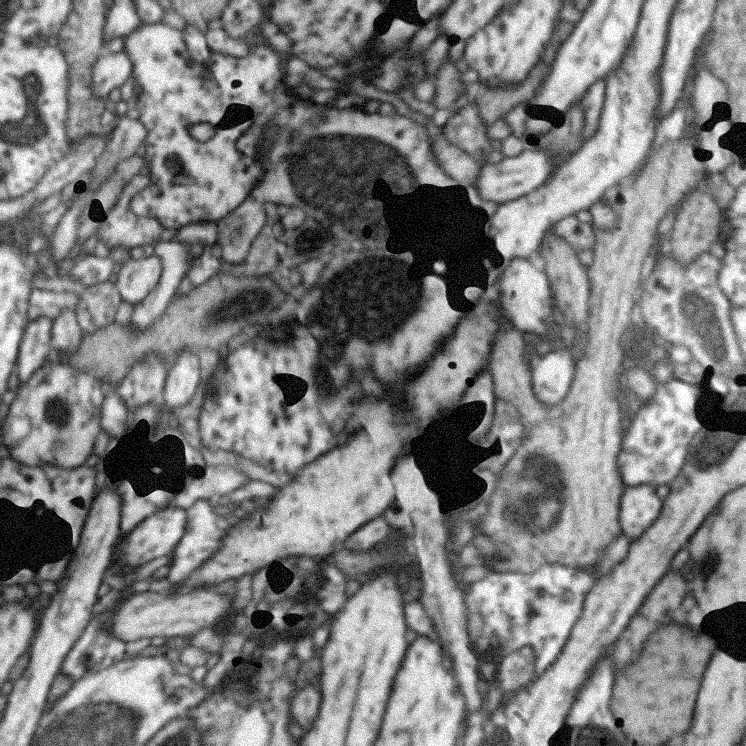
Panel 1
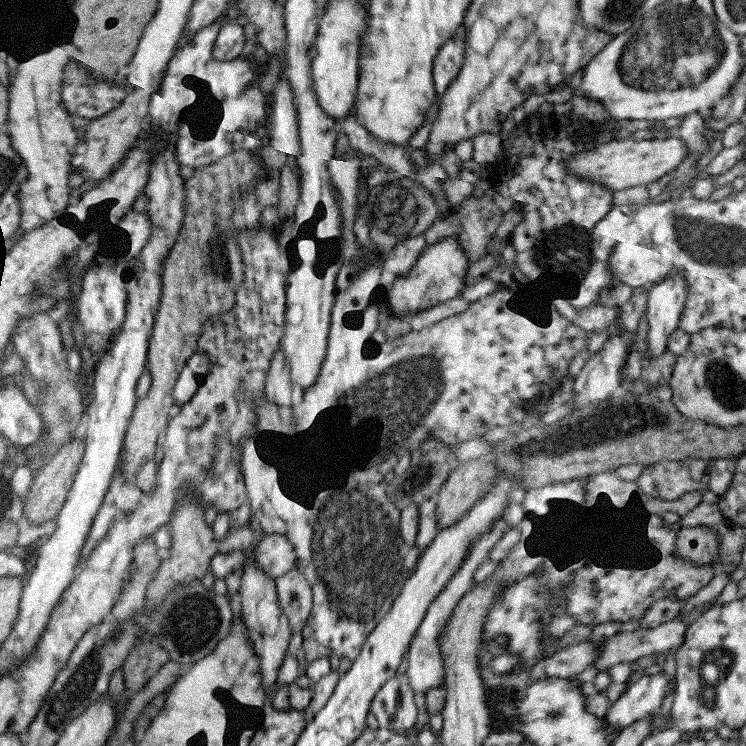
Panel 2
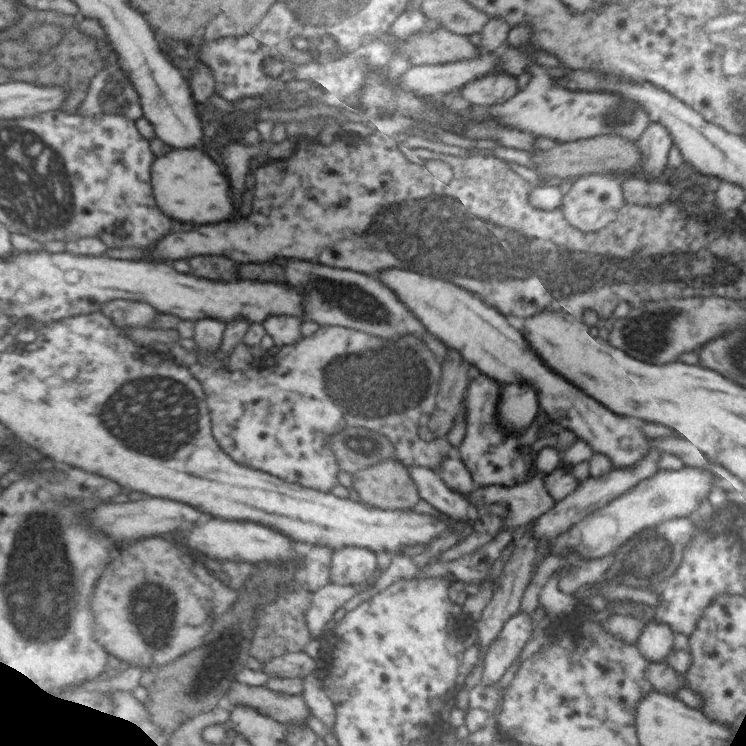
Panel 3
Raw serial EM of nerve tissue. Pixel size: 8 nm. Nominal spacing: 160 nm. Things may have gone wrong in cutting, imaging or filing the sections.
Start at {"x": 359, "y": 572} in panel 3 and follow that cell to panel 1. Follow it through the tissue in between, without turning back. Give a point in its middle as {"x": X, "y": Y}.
{"x": 136, "y": 278}

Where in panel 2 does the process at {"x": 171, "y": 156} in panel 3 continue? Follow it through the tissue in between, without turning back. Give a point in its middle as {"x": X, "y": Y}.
{"x": 333, "y": 78}

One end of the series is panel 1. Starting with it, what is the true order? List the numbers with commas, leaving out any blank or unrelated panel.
1, 2, 3

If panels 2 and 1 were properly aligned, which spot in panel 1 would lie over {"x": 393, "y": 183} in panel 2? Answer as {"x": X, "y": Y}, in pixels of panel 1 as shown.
{"x": 391, "y": 576}

